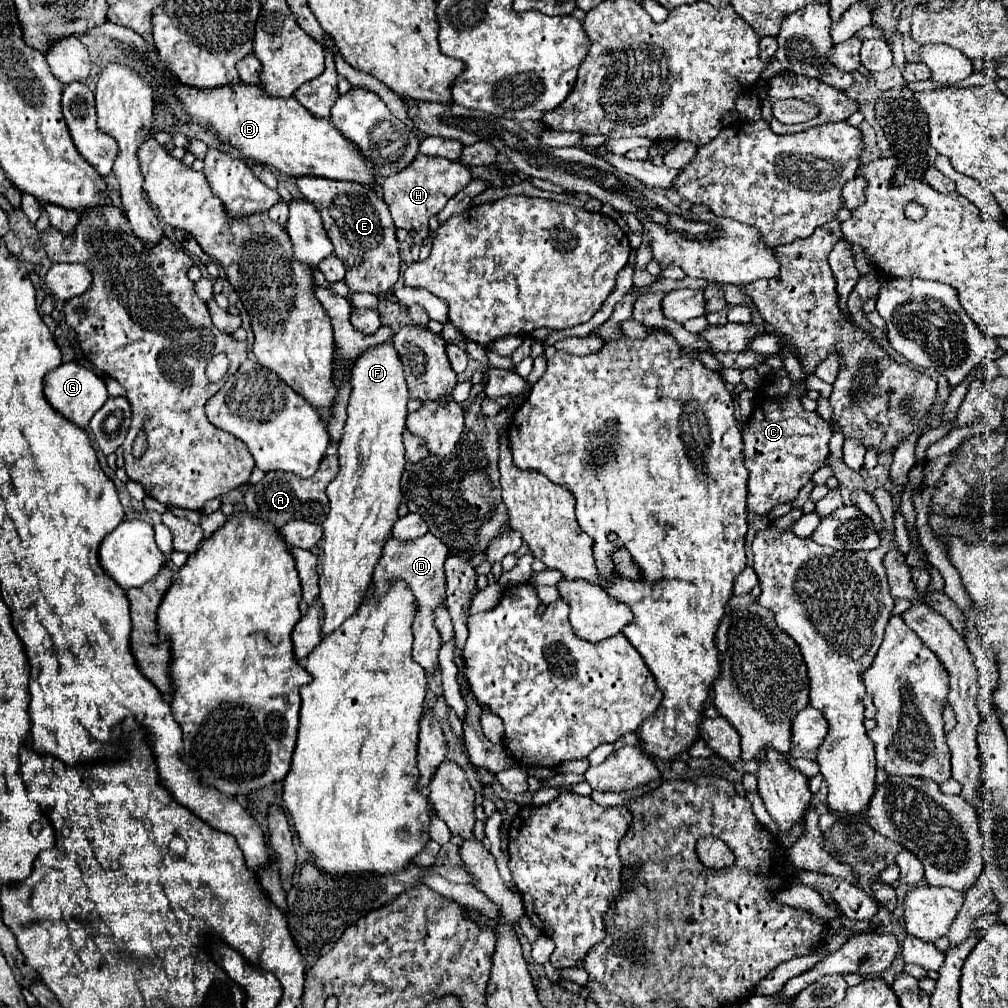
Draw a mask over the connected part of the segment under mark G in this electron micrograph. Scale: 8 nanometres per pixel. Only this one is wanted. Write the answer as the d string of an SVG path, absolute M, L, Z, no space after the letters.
M77 362L61 364L61 366L57 366L55 370L47 372L45 382L43 382L43 388L45 388L45 398L47 398L47 402L49 402L59 414L63 414L67 420L71 420L73 424L77 424L79 428L85 428L85 426L89 424L91 416L93 416L93 414L107 402L107 398L109 398L103 378L99 378L95 372L79 366Z

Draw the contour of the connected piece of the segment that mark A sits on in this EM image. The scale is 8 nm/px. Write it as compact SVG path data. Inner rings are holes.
M335 454L325 456L317 474L311 478L299 478L299 476L287 474L287 472L267 472L265 478L255 486L261 518L275 524L277 528L285 526L293 518L323 524L327 518L327 510L329 510L325 488L331 482L331 478L335 478L337 472L339 472L339 462L337 462Z

